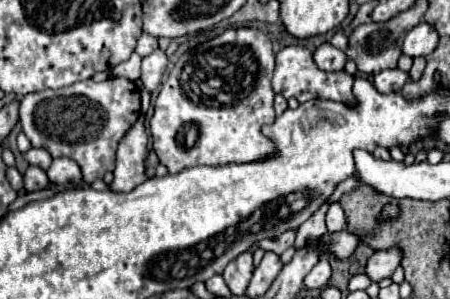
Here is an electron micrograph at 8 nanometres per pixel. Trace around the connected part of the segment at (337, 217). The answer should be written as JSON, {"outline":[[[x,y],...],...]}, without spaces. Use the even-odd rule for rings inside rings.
{"outline":[[[338,202],[330,204],[328,212],[326,212],[326,226],[330,232],[340,232],[346,228],[346,216],[342,212],[342,206]]]}

